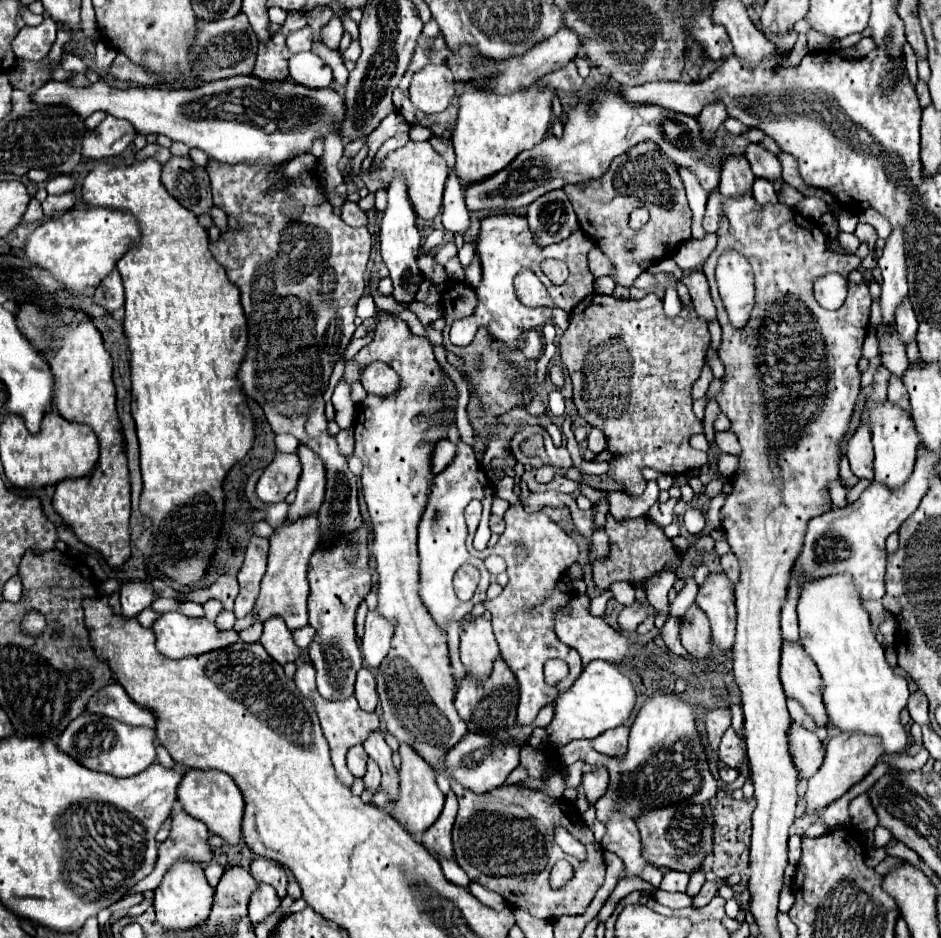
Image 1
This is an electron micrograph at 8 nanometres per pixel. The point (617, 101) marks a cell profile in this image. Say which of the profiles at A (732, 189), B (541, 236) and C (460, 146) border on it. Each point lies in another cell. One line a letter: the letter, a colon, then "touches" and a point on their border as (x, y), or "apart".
A: touches (720, 172)
B: touches (543, 195)
C: touches (508, 165)

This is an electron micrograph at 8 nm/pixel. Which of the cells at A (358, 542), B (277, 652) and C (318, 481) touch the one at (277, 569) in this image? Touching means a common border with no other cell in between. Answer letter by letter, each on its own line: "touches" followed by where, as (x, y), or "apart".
A: touches (308, 585)
B: touches (281, 619)
C: touches (301, 516)

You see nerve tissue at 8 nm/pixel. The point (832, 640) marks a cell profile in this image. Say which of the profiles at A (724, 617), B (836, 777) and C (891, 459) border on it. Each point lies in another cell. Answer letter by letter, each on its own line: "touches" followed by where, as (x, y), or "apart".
A: apart
B: touches (867, 734)
C: apart

